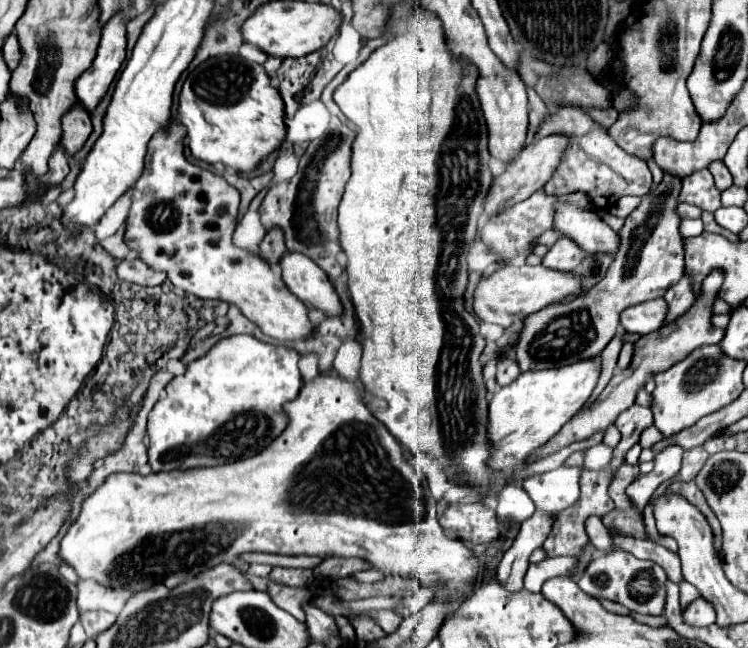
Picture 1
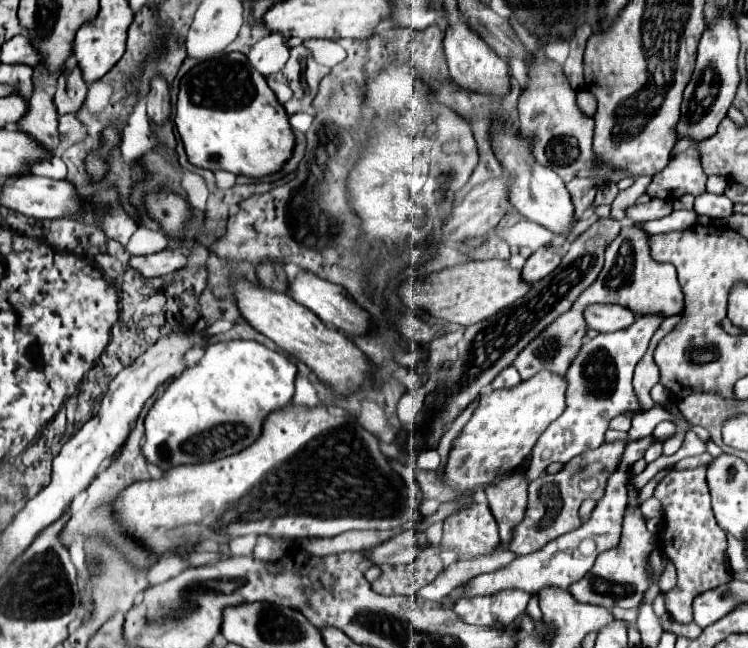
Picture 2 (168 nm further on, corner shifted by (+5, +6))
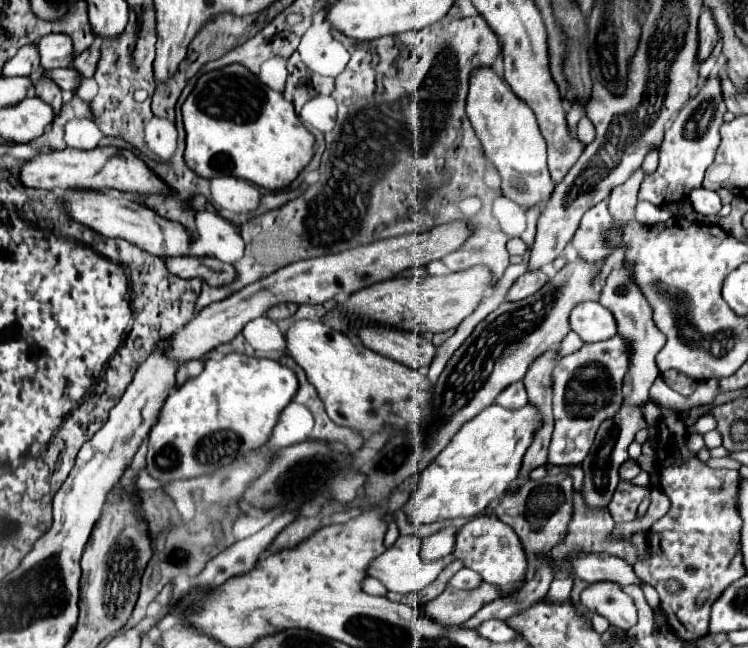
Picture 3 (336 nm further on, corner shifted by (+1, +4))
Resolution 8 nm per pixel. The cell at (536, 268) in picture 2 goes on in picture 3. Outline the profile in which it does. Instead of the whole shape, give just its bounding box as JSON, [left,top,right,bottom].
[506,271,546,301]

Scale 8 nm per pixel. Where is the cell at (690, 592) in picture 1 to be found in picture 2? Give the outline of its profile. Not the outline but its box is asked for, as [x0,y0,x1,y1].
[654,467,732,621]

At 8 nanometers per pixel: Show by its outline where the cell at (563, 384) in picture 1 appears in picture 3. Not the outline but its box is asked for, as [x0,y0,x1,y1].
[406,403,538,527]

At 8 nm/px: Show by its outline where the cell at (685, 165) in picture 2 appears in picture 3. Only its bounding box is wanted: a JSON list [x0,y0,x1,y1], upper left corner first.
[638,77,726,207]

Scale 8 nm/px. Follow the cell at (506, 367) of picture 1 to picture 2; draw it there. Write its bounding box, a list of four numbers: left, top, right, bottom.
[490,365,522,389]

